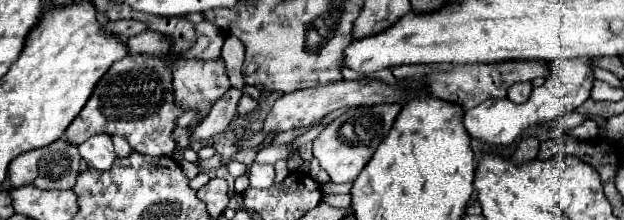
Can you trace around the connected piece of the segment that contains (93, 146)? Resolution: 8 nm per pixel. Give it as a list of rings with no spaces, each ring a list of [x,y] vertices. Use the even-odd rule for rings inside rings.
[[[104,133],[90,137],[78,149],[82,153],[82,159],[88,163],[88,167],[94,167],[94,169],[100,169],[100,171],[110,169],[114,159],[116,159],[112,139]]]

